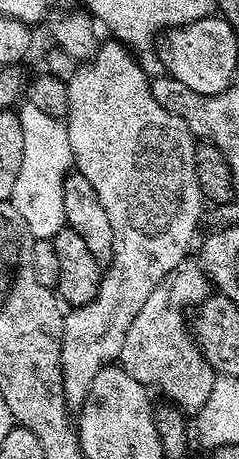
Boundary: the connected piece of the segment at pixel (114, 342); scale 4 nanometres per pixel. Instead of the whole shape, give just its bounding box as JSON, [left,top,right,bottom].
[61,40,205,411]

